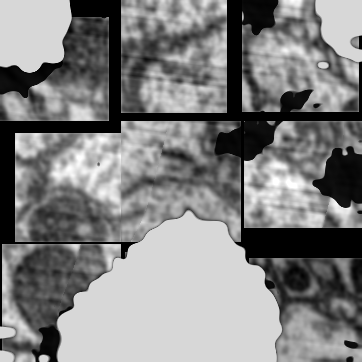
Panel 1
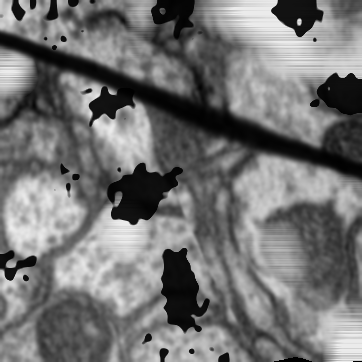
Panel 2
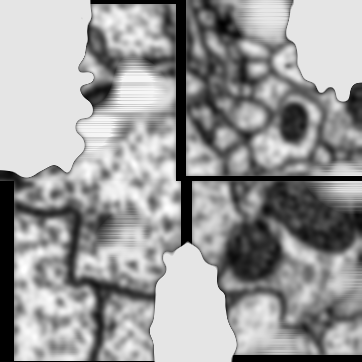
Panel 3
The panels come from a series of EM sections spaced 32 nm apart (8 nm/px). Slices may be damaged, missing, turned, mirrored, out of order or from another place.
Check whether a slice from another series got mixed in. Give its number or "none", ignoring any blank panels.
3

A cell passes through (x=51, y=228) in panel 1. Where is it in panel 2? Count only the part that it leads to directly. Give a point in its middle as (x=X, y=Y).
(x=66, y=354)

